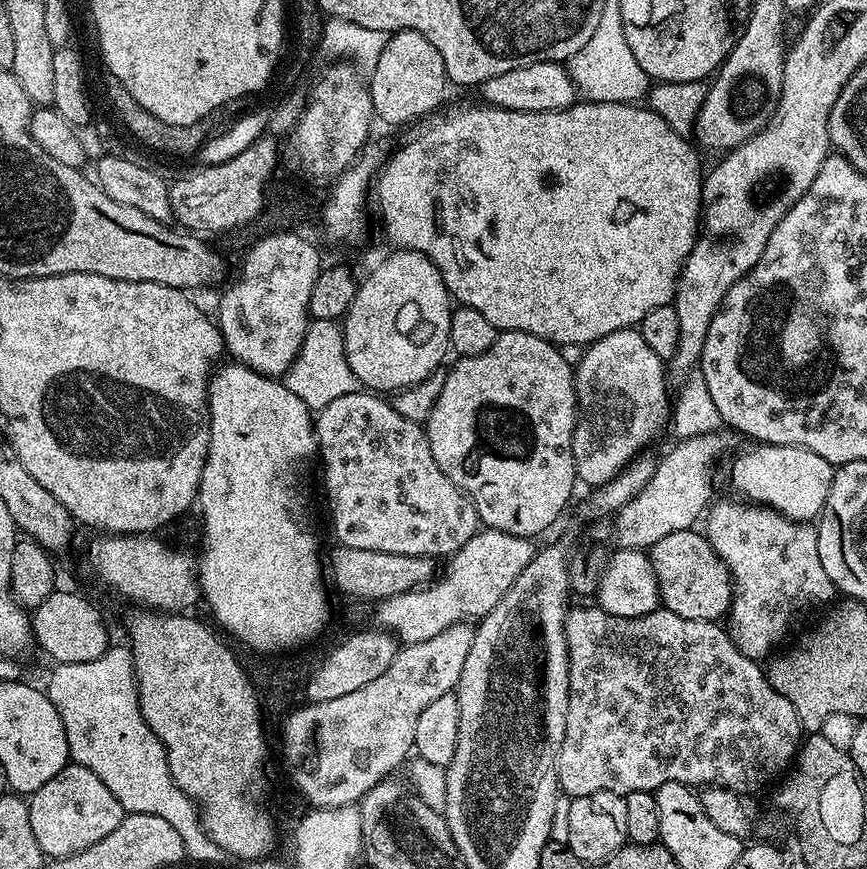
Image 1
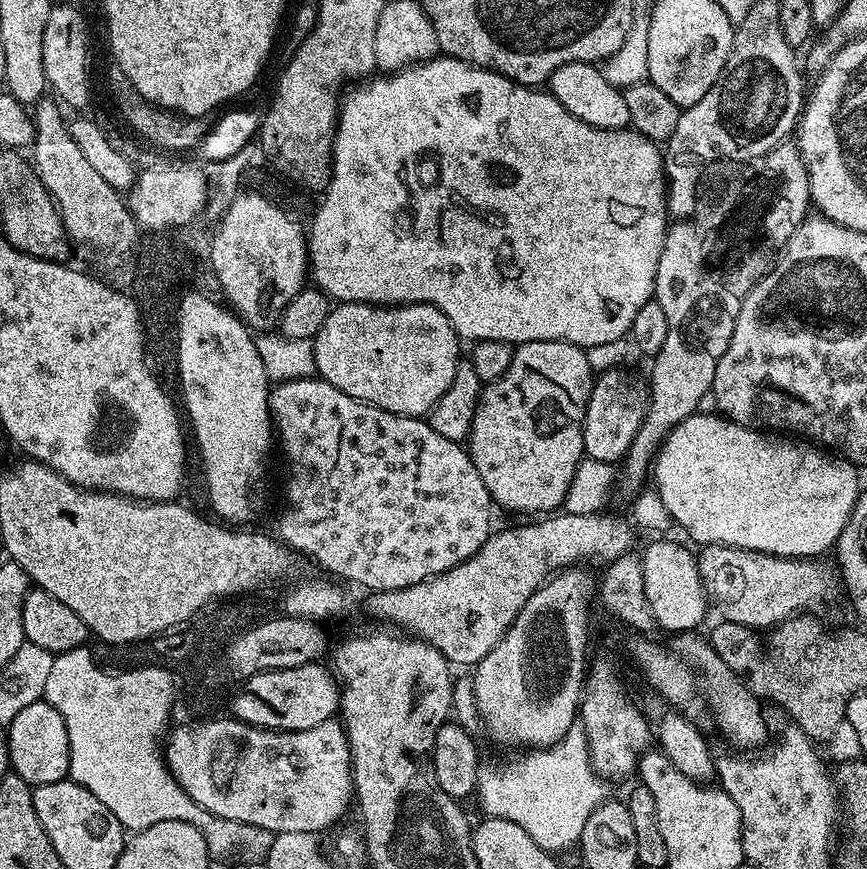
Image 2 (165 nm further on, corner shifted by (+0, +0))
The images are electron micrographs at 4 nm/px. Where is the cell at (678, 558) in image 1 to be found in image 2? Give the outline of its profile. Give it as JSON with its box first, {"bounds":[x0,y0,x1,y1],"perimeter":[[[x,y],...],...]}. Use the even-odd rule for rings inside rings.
{"bounds":[696,544,842,630],"perimeter":[[[709,544],[699,551],[696,565],[709,601],[720,607],[723,619],[747,628],[771,630],[792,616],[820,614],[827,604],[842,596],[839,571],[831,563],[819,564],[816,558],[771,556],[725,544]]]}

